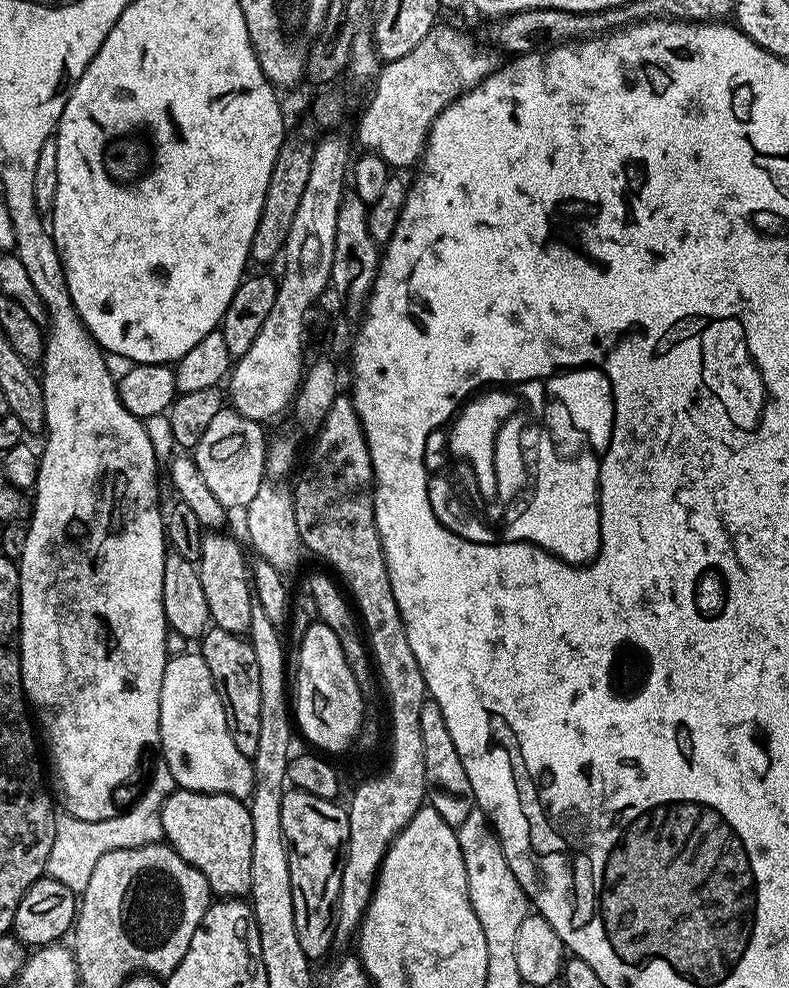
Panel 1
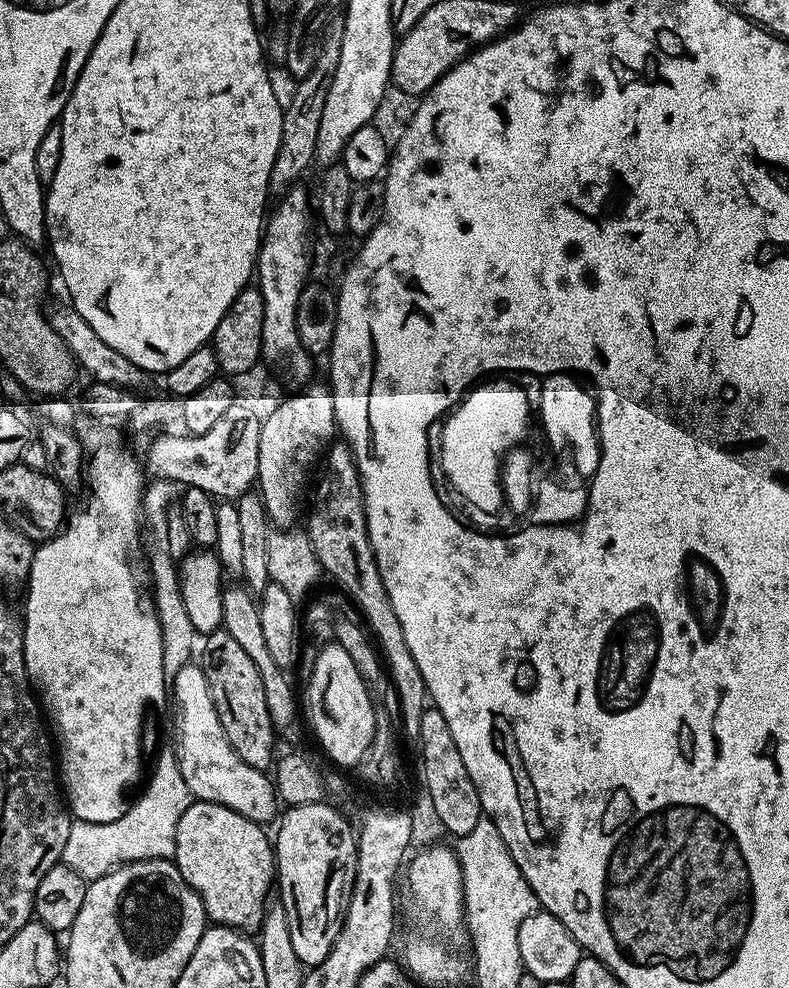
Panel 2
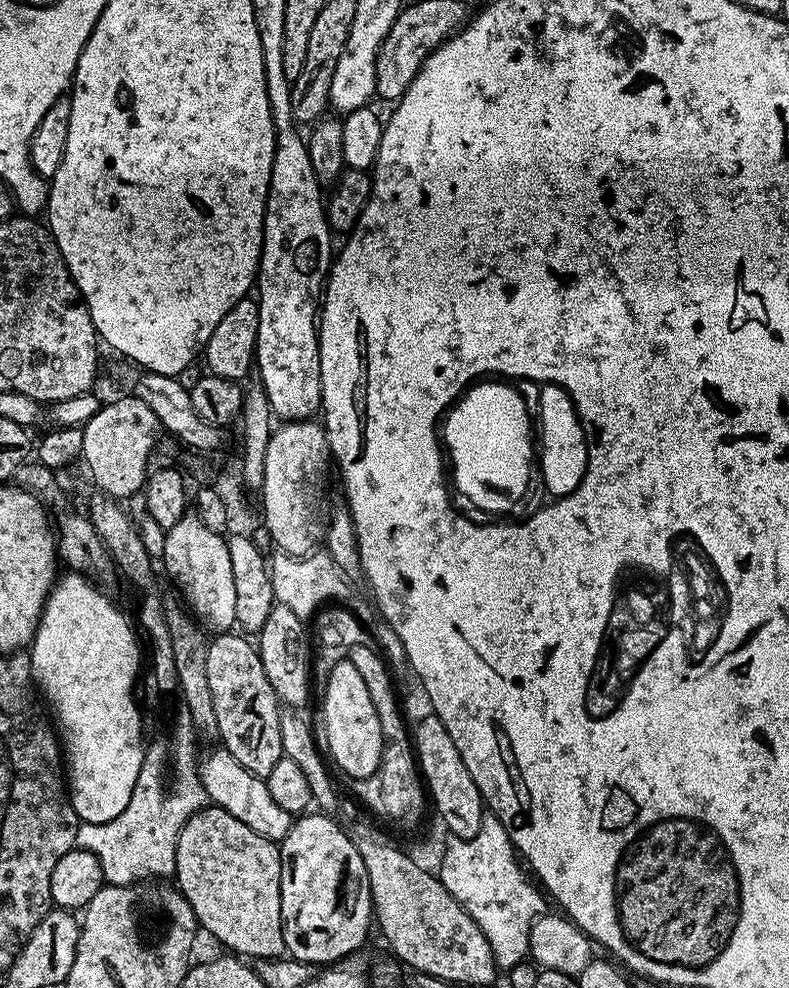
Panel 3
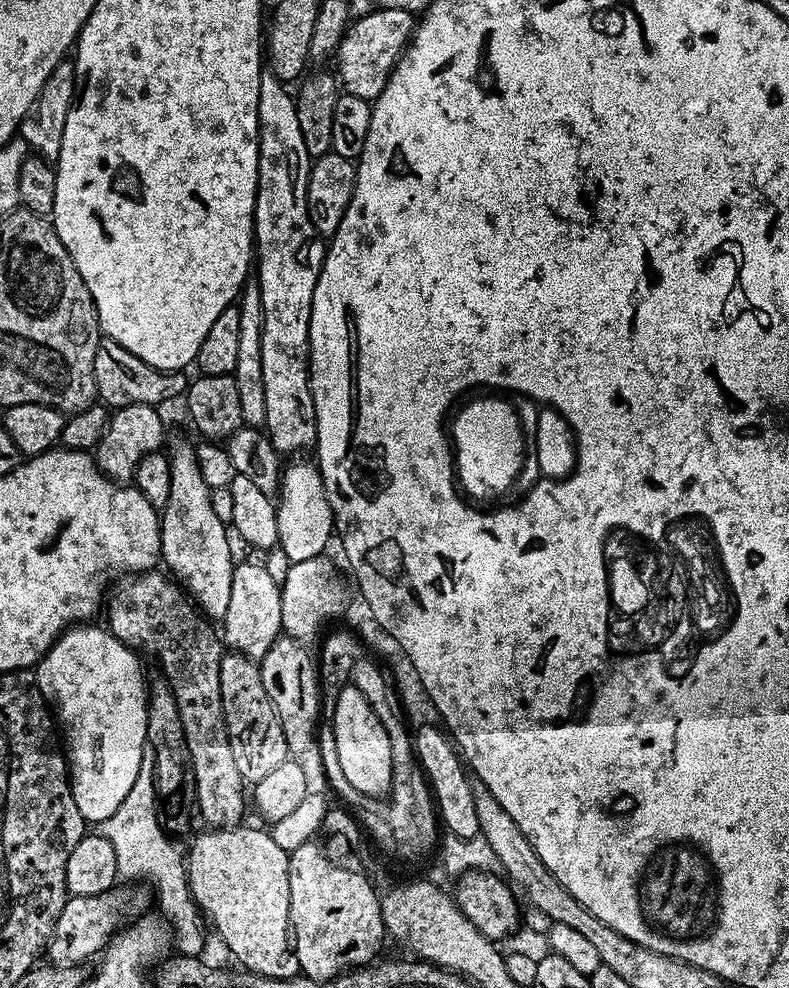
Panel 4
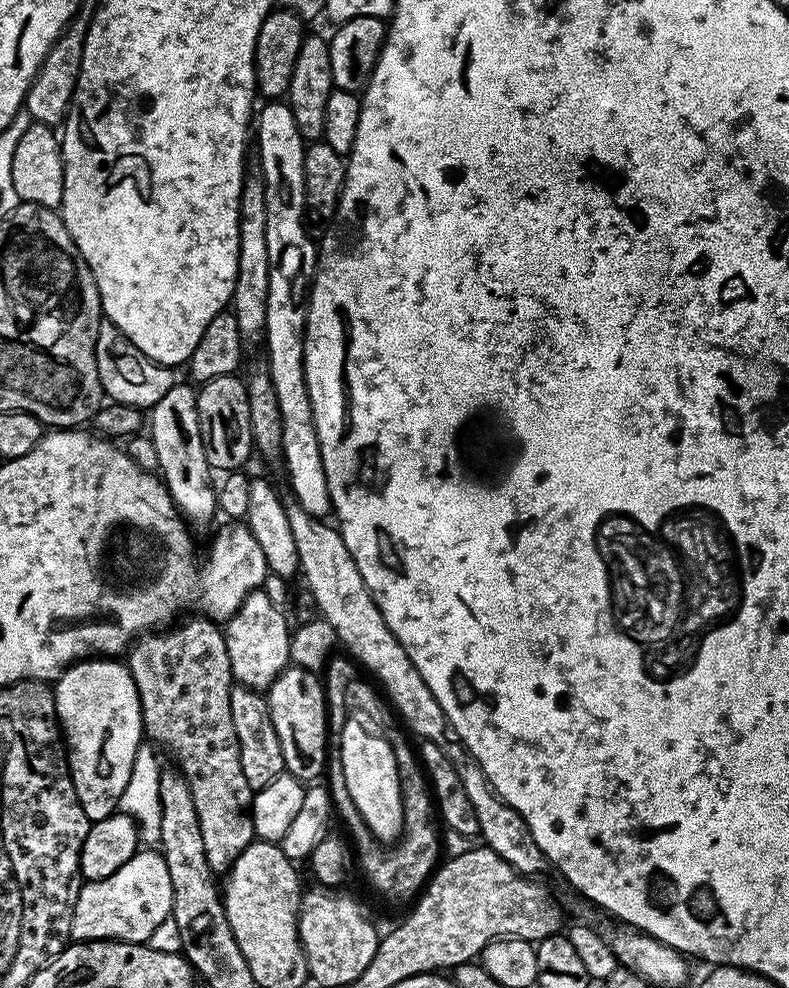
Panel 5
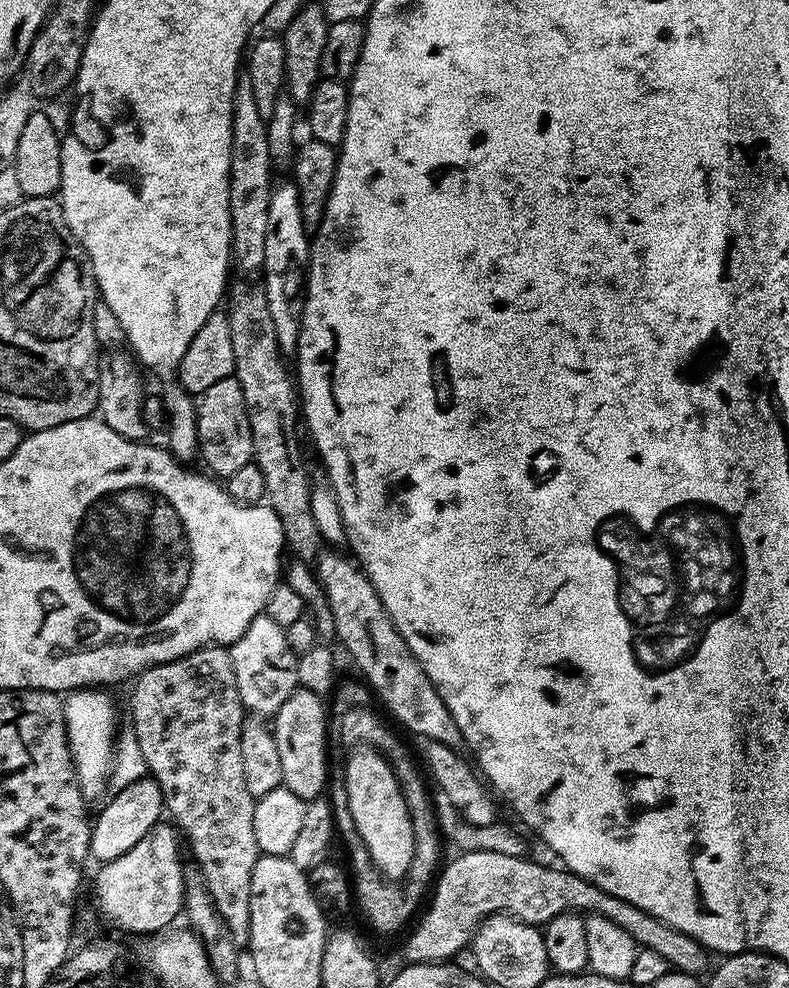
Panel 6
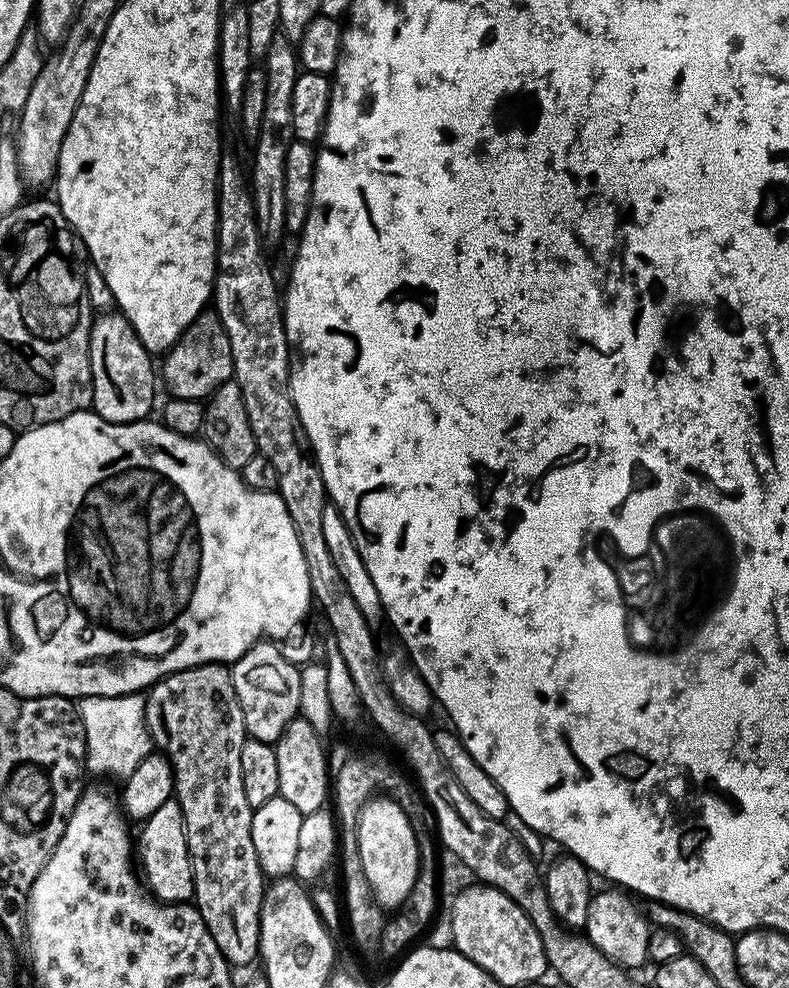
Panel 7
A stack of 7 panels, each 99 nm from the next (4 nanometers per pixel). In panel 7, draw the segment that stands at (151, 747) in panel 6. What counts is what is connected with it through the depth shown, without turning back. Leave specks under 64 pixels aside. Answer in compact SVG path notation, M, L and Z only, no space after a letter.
M199 664L186 670L171 672L163 680L152 685L147 689L145 700L145 724L152 737L152 743L157 749L162 750L163 755L167 756L172 763L172 773L174 774L174 798L180 803L182 818L184 819L184 829L186 830L186 842L190 850L192 859L192 877L194 878L194 903L197 910L202 914L202 922L210 930L210 938L218 942L218 950L222 950L225 960L229 965L248 964L251 960L255 961L260 955L260 911L264 901L264 890L266 887L266 877L260 869L258 854L254 854L254 834L250 834L252 825L253 809L250 802L246 802L246 793L242 790L242 746L246 739L244 731L244 719L242 718L242 706L234 694L234 682L232 681L232 669L227 664Z

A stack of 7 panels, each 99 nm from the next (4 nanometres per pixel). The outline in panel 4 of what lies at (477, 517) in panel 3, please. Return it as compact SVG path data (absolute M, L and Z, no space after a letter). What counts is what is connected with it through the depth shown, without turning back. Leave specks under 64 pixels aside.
M450 410L440 415L440 436L444 436L444 452L448 452L448 480L452 480L452 496L468 508L468 512L476 512L476 516L496 516L496 512L516 512L540 484L568 484L572 472L560 472L560 476L552 476L552 472L544 472L544 464L540 464L540 436L532 430L522 431L520 439L520 464L516 464L516 472L512 472L512 480L508 480L508 488L500 488L500 492L492 492L492 496L480 496L480 492L472 492L468 484L464 484L464 472L460 472L460 440L456 440L456 424L460 424L460 411Z

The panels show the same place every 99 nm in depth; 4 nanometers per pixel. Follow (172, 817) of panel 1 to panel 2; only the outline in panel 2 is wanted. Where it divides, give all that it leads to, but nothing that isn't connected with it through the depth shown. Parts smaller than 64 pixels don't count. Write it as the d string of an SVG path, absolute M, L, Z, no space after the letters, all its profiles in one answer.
M196 800L178 818L176 831L176 854L174 863L176 869L186 878L186 882L202 898L205 917L213 925L225 928L239 928L245 934L252 934L259 929L264 920L264 911L268 909L270 897L268 891L273 891L276 880L276 853L273 841L263 827L255 824L250 818L230 810L226 806L218 806L214 802Z

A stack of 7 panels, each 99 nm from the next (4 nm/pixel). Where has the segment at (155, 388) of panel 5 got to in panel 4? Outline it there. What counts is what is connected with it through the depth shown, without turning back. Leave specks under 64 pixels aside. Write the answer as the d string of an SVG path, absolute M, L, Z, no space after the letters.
M101 337L98 350L95 351L94 358L94 378L96 393L99 401L117 410L126 405L148 405L160 406L172 398L187 393L190 378L185 371L162 372L148 363L142 362L134 354L130 354L125 347L113 339Z

